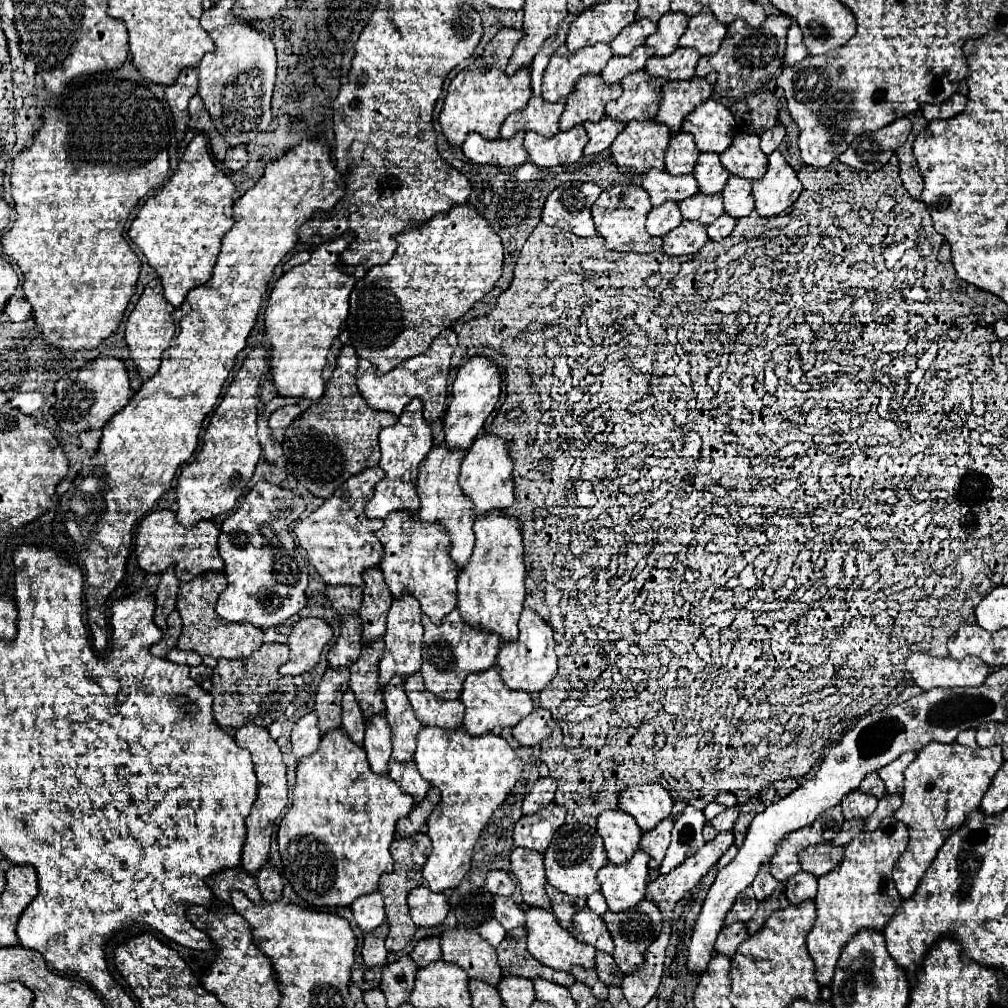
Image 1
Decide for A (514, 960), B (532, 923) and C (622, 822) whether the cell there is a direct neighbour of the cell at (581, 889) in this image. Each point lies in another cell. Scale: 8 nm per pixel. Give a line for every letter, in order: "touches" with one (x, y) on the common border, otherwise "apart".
A: apart
B: apart
C: touches (603, 844)

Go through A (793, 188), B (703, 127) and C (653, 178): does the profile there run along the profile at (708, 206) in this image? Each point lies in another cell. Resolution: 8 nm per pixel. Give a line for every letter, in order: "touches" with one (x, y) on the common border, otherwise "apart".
A: apart
B: apart
C: touches (688, 197)

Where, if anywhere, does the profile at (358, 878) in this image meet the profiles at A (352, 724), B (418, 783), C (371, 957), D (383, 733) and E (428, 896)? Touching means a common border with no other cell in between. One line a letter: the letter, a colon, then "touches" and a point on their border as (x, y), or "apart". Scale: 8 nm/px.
A: touches (350, 737)
B: touches (400, 787)
C: apart
D: touches (369, 764)
E: apart

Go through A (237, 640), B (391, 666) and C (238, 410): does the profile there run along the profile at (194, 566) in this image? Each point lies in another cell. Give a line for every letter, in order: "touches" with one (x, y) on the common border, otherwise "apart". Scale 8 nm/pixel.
A: touches (201, 573)
B: apart
C: touches (190, 527)

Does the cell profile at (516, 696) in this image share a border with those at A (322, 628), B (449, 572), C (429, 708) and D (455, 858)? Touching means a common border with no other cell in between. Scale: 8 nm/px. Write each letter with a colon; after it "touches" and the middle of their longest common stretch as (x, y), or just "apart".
A: apart
B: apart
C: touches (464, 710)
D: touches (478, 735)

